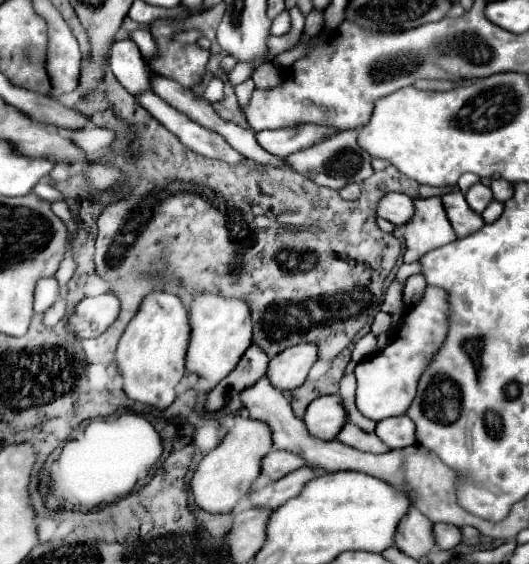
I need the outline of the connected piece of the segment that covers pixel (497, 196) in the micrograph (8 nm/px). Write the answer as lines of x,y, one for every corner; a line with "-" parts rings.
495,179
491,183
491,191
493,191
493,199
499,203
505,203
507,199
513,197
513,183
505,181
505,179

